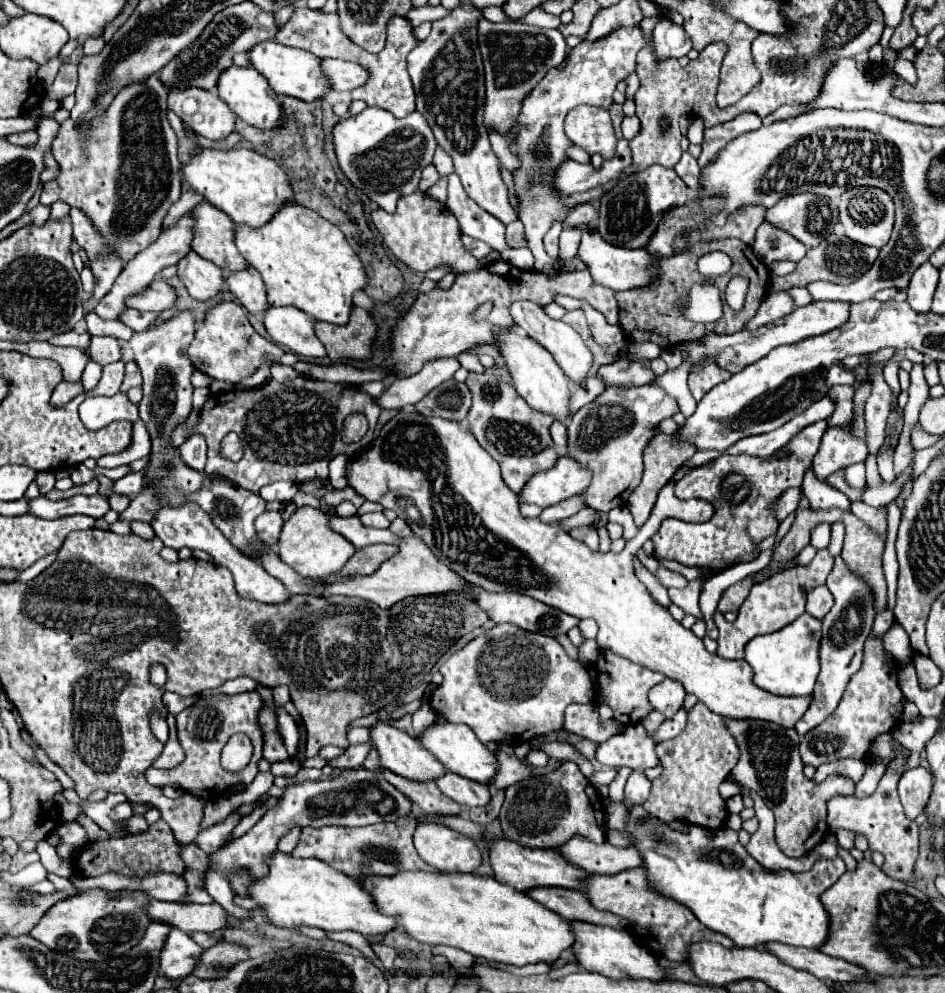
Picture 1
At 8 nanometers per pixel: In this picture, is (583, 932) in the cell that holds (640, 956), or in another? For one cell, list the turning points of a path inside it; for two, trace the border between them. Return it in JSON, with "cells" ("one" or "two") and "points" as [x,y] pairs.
{"cells":"one","points":[[632,963]]}

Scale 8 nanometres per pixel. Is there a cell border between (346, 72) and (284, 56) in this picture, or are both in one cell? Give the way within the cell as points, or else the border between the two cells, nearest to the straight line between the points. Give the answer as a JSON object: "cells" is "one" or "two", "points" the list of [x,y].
{"cells":"two","points":[[321,58],[321,70],[322,73],[325,74],[327,82],[330,82],[331,91]]}

